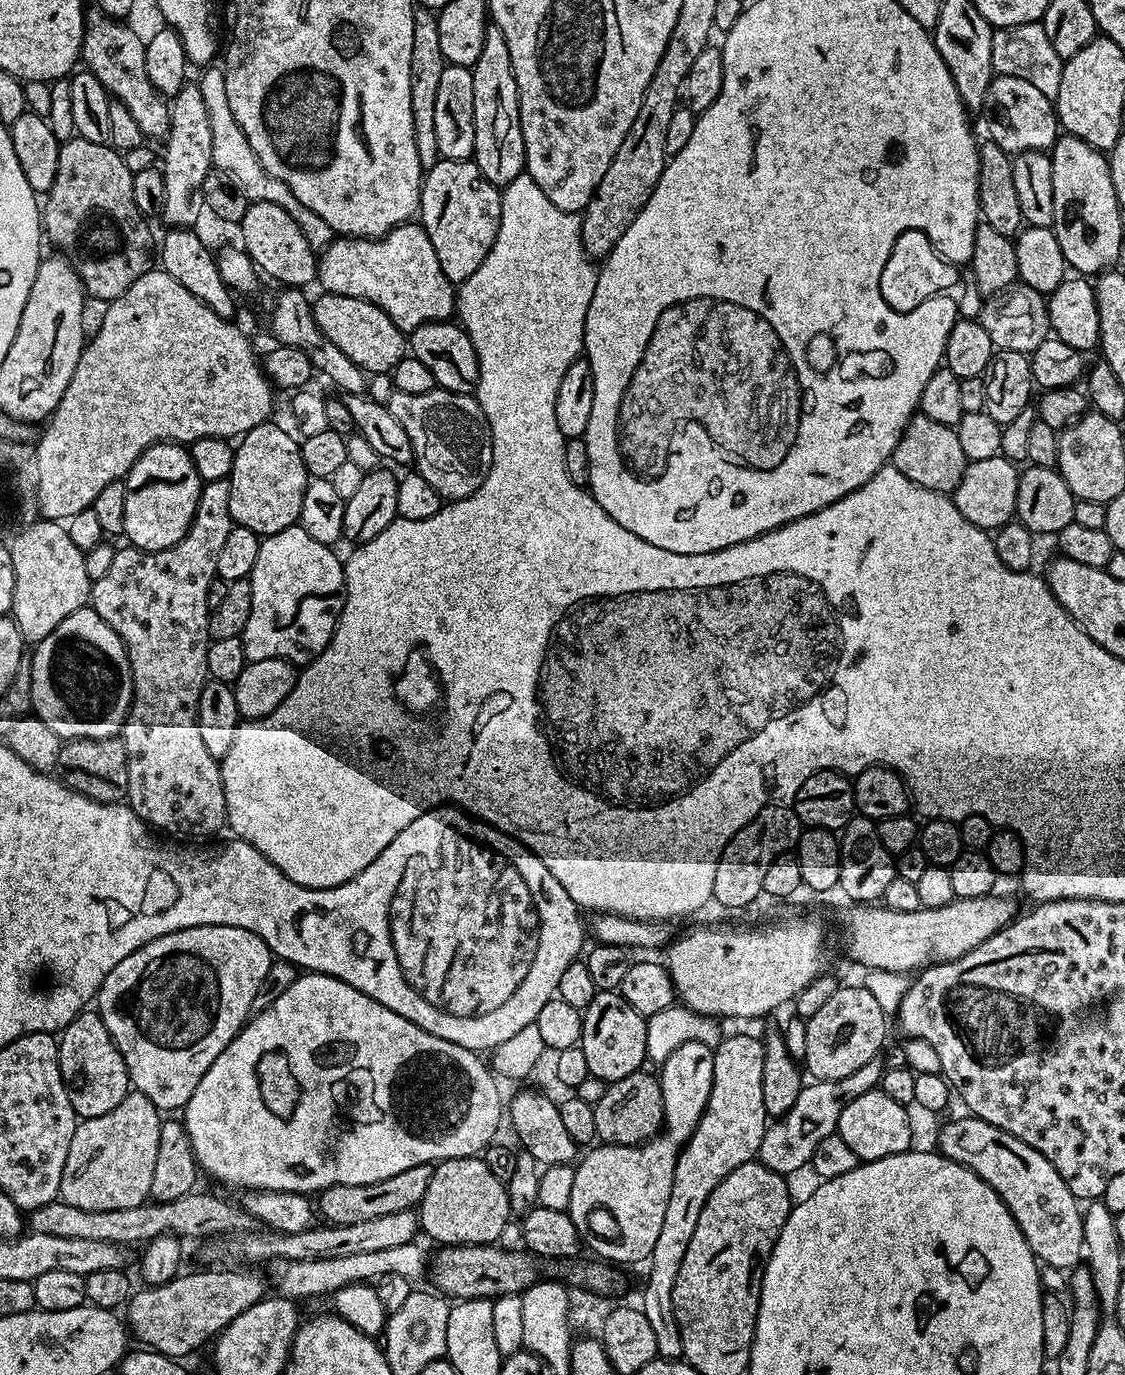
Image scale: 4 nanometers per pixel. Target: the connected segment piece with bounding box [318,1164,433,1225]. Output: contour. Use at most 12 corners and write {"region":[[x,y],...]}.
{"region":[[432,1164],[362,1186],[335,1184],[318,1196],[329,1225],[413,1210]]}

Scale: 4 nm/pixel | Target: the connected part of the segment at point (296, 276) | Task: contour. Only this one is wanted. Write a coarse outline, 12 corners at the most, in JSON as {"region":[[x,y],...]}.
{"region":[[270,202],[249,203],[242,247],[292,290],[317,279],[318,256],[298,222]]}

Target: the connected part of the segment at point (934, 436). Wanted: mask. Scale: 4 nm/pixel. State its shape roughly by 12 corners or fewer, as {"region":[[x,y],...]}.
{"region":[[913,415],[890,464],[951,494],[970,463],[951,424]]}

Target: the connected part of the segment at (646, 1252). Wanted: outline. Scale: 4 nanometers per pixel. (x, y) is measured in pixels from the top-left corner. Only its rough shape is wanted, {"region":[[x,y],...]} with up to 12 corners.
{"region":[[714,1049],[659,1065],[664,1126],[593,1147],[567,1208],[616,1266],[647,1261],[674,1166],[714,1078]]}

